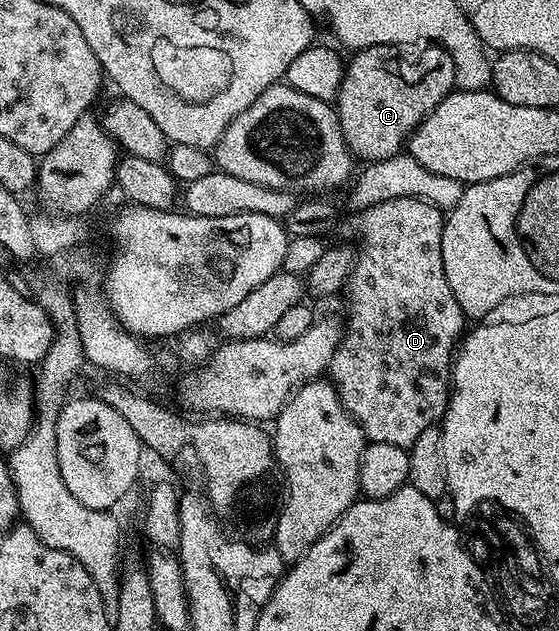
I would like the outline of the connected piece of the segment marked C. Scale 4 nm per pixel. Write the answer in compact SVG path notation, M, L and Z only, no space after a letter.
M433 42L374 46L354 51L350 57L333 105L339 111L345 144L364 163L400 153L425 116L456 89L453 60L447 49Z

